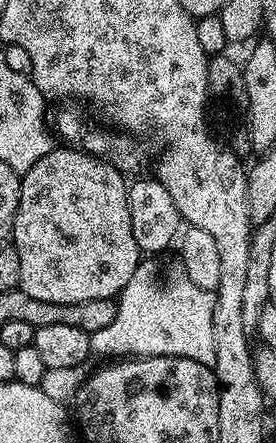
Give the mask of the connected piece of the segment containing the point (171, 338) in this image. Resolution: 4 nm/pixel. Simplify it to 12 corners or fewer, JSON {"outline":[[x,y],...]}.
{"outline":[[148,263],[91,334],[104,359],[214,363],[215,292]]}

